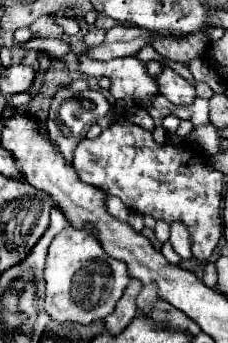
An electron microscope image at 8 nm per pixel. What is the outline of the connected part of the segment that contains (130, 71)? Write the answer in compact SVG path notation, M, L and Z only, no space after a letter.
M82 54L78 57L78 70L85 76L111 79L109 93L113 99L149 99L159 95L157 81L147 73L145 63L136 56L95 61Z

